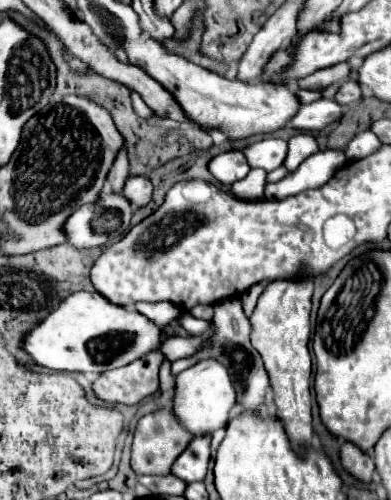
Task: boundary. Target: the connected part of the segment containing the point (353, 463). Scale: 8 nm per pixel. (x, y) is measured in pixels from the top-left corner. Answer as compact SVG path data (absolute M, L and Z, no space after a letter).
M343 442L343 446L341 446L341 462L359 480L363 480L363 482L371 480L371 474L373 474L373 468L375 468L373 458L371 458L369 452L363 452L357 444Z

